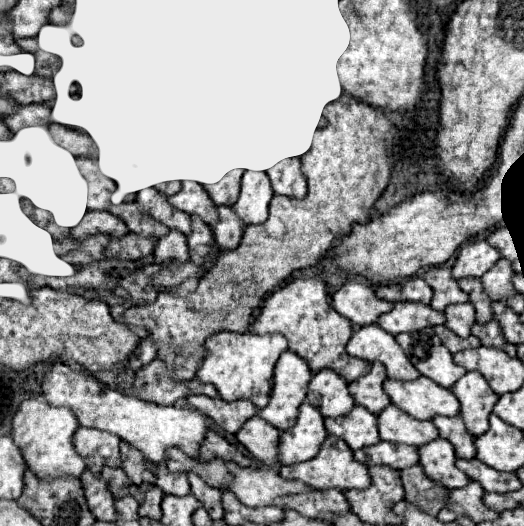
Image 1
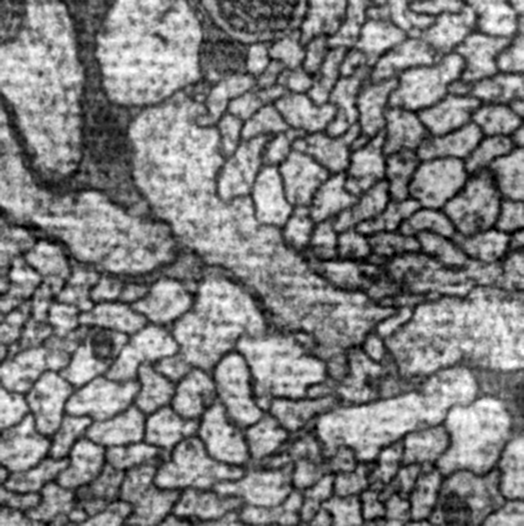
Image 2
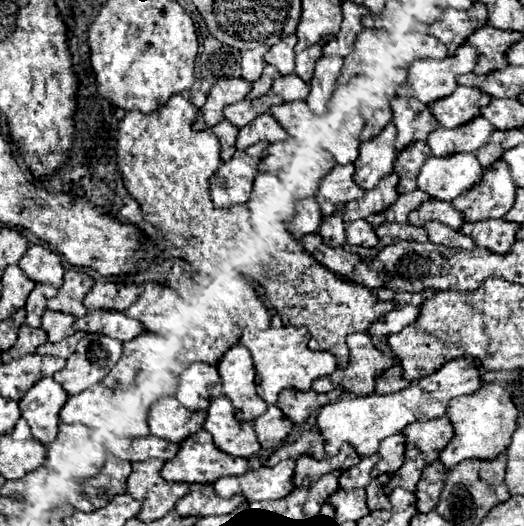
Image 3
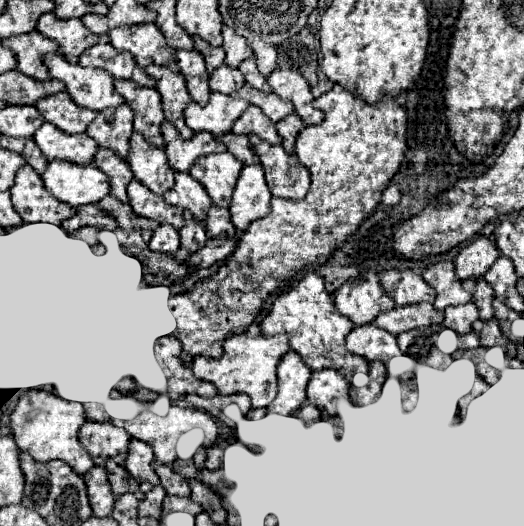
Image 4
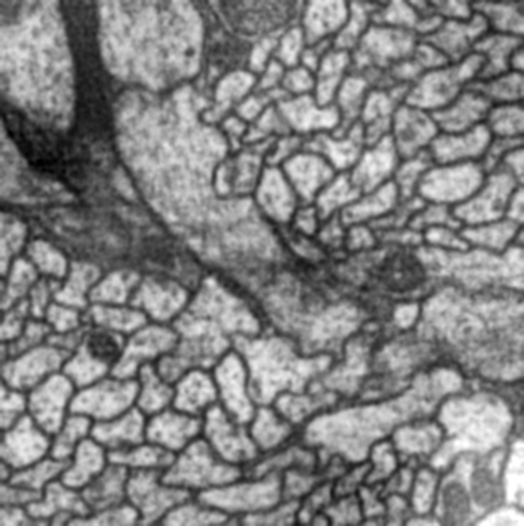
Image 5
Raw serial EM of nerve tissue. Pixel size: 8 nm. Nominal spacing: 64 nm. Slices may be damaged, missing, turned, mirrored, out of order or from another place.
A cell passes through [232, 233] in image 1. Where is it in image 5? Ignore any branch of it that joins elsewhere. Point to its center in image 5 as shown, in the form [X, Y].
[305, 221]

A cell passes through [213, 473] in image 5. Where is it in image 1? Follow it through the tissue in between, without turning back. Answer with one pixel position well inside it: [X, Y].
[333, 468]

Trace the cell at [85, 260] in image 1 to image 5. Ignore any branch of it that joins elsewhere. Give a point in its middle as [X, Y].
[436, 235]

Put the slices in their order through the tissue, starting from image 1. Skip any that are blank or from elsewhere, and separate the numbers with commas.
1, 2, 3, 4, 5

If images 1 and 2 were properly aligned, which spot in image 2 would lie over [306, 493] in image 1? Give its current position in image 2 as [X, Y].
[217, 493]

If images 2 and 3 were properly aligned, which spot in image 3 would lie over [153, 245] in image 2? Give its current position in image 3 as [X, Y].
[147, 252]

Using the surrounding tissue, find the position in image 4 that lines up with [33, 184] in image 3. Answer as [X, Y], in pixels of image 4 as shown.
[484, 177]

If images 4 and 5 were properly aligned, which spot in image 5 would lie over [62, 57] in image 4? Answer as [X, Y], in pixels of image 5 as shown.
[461, 57]

